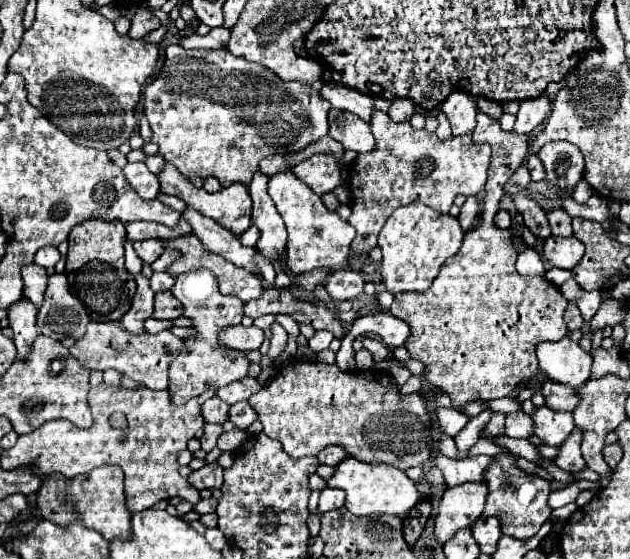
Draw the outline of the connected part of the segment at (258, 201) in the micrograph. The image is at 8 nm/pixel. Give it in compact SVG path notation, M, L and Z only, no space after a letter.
M261 170L255 172L249 194L253 198L253 224L259 228L261 238L257 240L257 248L273 262L279 258L283 262L283 250L287 242L285 224L281 220L281 214L277 212L271 196L267 194L269 176L265 176Z

